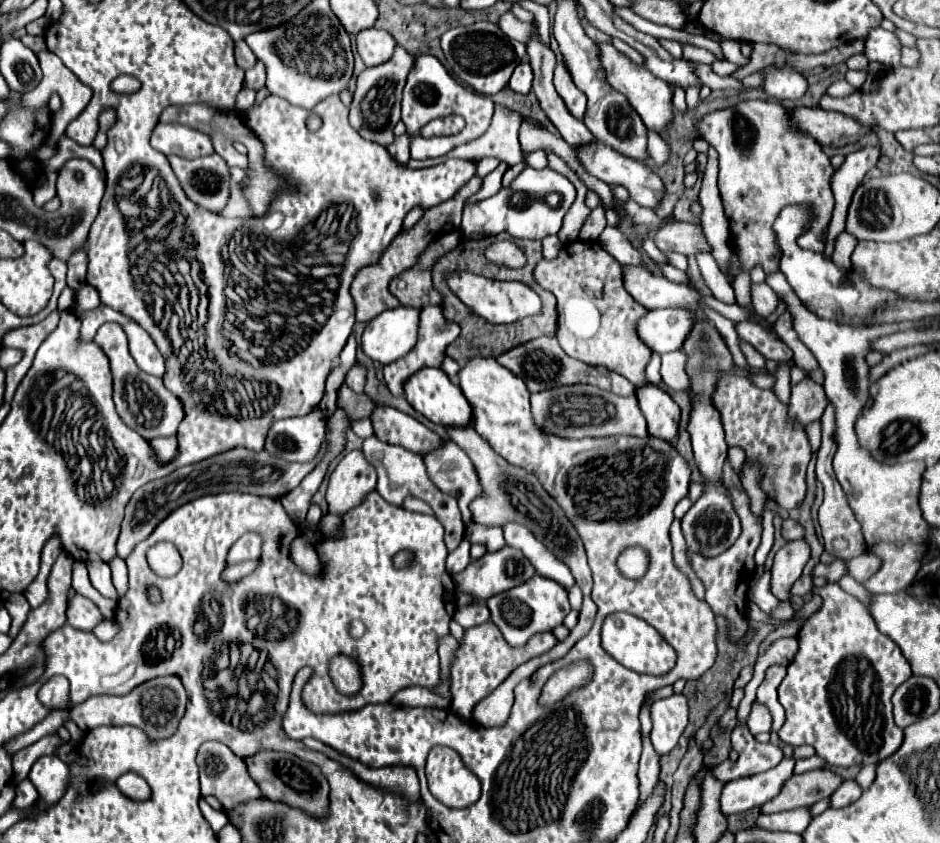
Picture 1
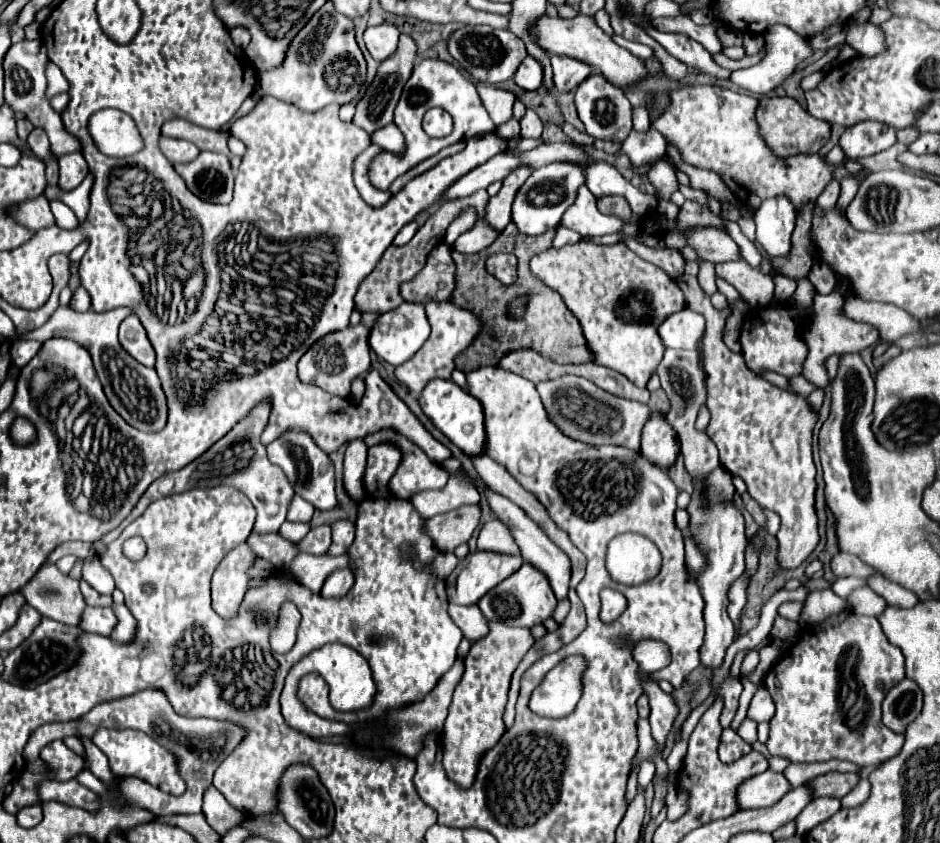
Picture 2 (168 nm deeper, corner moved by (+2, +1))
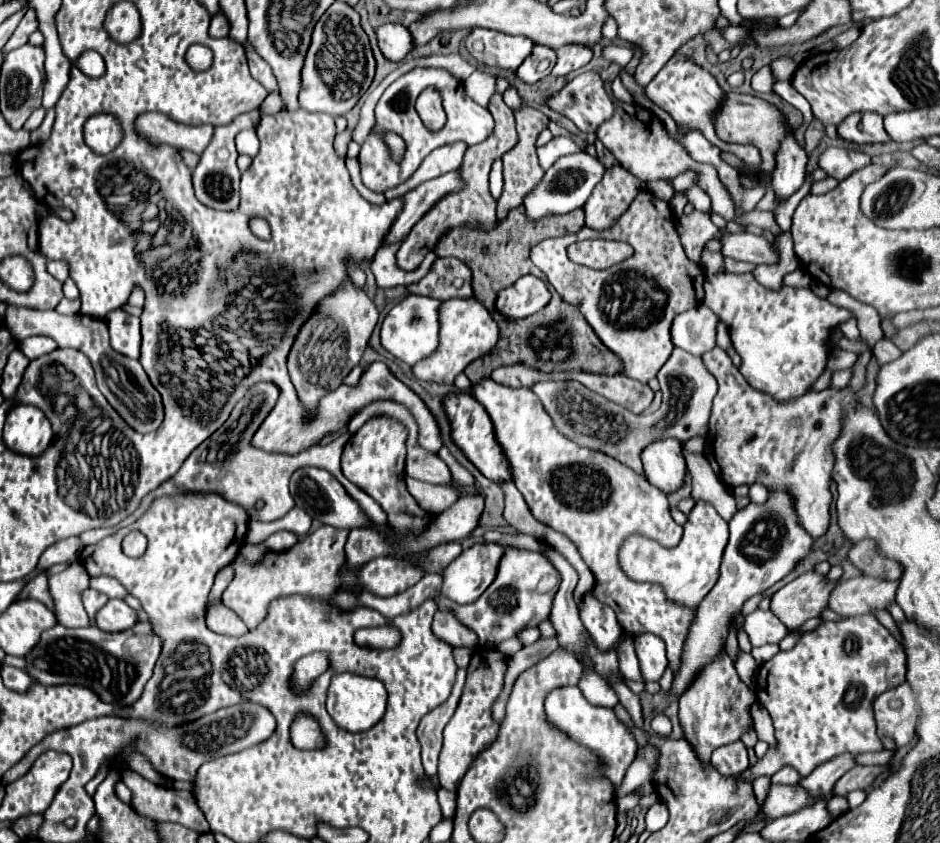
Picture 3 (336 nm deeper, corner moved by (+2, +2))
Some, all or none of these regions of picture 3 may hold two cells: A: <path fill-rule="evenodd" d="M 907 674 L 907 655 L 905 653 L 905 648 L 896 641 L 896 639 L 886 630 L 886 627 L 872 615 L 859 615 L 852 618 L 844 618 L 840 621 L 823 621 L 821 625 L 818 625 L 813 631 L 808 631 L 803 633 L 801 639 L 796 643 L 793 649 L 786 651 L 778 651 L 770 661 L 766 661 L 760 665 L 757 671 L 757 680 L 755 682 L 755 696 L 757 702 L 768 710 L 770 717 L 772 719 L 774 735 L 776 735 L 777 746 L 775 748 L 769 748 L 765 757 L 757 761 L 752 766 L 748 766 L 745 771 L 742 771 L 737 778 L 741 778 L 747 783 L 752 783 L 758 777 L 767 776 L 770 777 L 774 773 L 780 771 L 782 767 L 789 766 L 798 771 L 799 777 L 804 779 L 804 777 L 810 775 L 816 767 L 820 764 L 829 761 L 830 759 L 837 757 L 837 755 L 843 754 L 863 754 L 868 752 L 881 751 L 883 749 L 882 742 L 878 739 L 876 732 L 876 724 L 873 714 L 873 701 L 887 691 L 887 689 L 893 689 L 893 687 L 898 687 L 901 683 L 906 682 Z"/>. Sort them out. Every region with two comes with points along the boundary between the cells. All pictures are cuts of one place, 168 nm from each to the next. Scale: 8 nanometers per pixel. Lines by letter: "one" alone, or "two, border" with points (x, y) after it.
A: one

